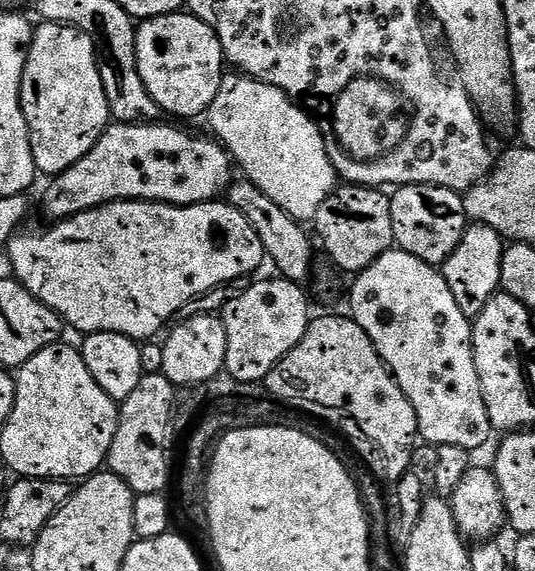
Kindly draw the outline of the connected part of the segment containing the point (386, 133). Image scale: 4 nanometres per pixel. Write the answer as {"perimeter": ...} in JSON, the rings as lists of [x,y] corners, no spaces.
{"perimeter":[[[376,76],[356,78],[341,94],[336,95],[335,106],[336,111],[332,114],[332,126],[336,129],[336,138],[345,146],[343,149],[349,155],[361,162],[373,162],[377,158],[383,158],[395,151],[410,129],[409,119],[408,122],[404,119],[405,99],[389,83]]]}

